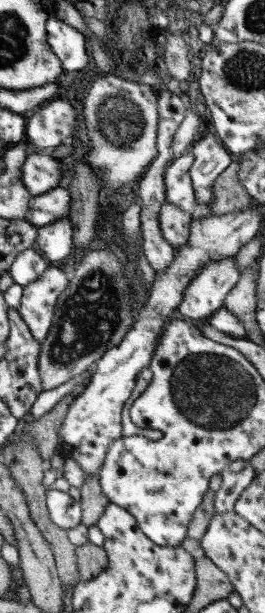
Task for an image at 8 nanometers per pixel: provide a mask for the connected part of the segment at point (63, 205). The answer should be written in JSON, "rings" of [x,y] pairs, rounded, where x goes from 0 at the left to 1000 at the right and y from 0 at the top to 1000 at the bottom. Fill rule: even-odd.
{"rings":[[[219,302],[177,315],[125,318],[106,331],[106,347],[98,347],[87,359],[106,361],[136,372],[151,372],[260,349],[260,313],[238,302]]]}

